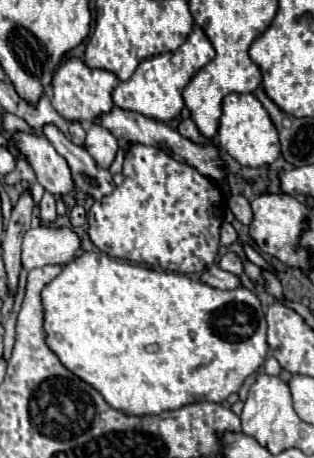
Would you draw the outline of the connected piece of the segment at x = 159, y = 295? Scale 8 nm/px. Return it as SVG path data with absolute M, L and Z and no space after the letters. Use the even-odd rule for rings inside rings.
M81 253L77 261L71 261L69 265L63 265L63 271L43 289L43 307L45 307L45 331L47 331L47 345L57 353L61 363L73 371L77 377L81 377L85 383L93 385L105 401L121 409L123 413L133 413L133 415L159 415L163 411L171 409L181 409L185 405L197 403L197 401L211 401L211 403L221 403L225 401L231 393L237 393L243 381L257 373L261 365L267 359L269 345L267 345L267 321L263 315L261 301L253 291L247 287L237 287L237 289L227 289L219 291L199 280L193 280L189 276L171 271L157 271L149 269L143 265L128 261L113 259L105 253ZM151 345L157 345L157 351L151 351Z

